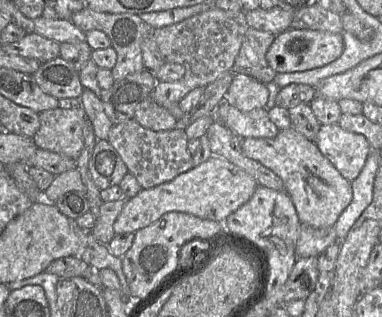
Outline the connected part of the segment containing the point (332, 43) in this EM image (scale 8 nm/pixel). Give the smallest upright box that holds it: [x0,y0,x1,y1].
[266,29,344,73]

